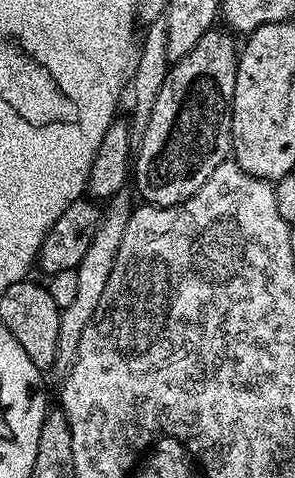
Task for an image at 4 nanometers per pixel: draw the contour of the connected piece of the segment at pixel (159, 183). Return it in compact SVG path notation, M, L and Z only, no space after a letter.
M213 28L204 33L202 40L198 40L186 56L169 65L162 92L158 92L158 100L154 100L142 144L134 154L135 193L140 193L147 205L177 206L185 202L198 192L198 188L202 188L202 184L206 184L206 180L210 180L210 172L214 172L218 164L229 161L232 152L232 97L238 57L238 42L236 46L235 40L227 29Z

